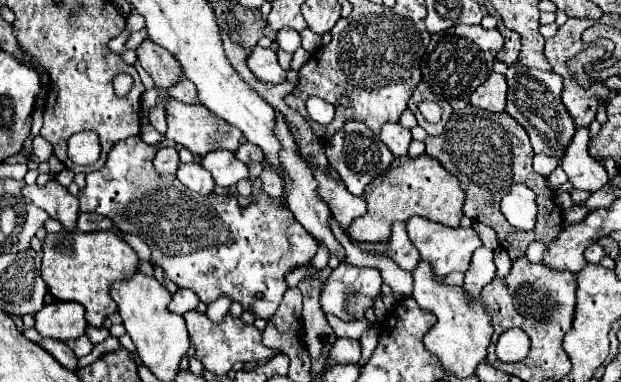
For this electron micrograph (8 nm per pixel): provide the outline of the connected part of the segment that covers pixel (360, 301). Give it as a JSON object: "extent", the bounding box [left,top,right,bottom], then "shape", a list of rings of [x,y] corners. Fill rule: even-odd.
{"extent":[321,265,381,321],"shape":[[[339,265],[333,269],[329,279],[323,285],[321,291],[321,307],[325,313],[337,315],[343,321],[355,321],[363,319],[365,311],[373,305],[377,295],[381,293],[381,273],[377,269],[367,269],[367,267],[353,267],[353,265]]]}

